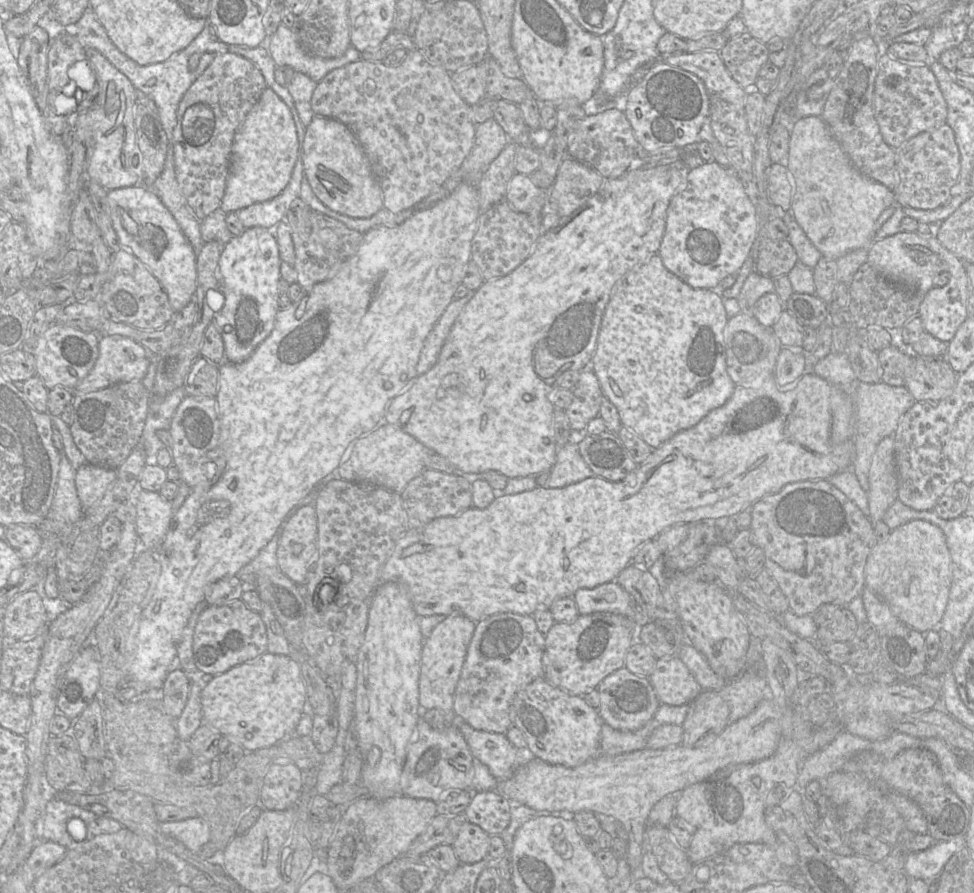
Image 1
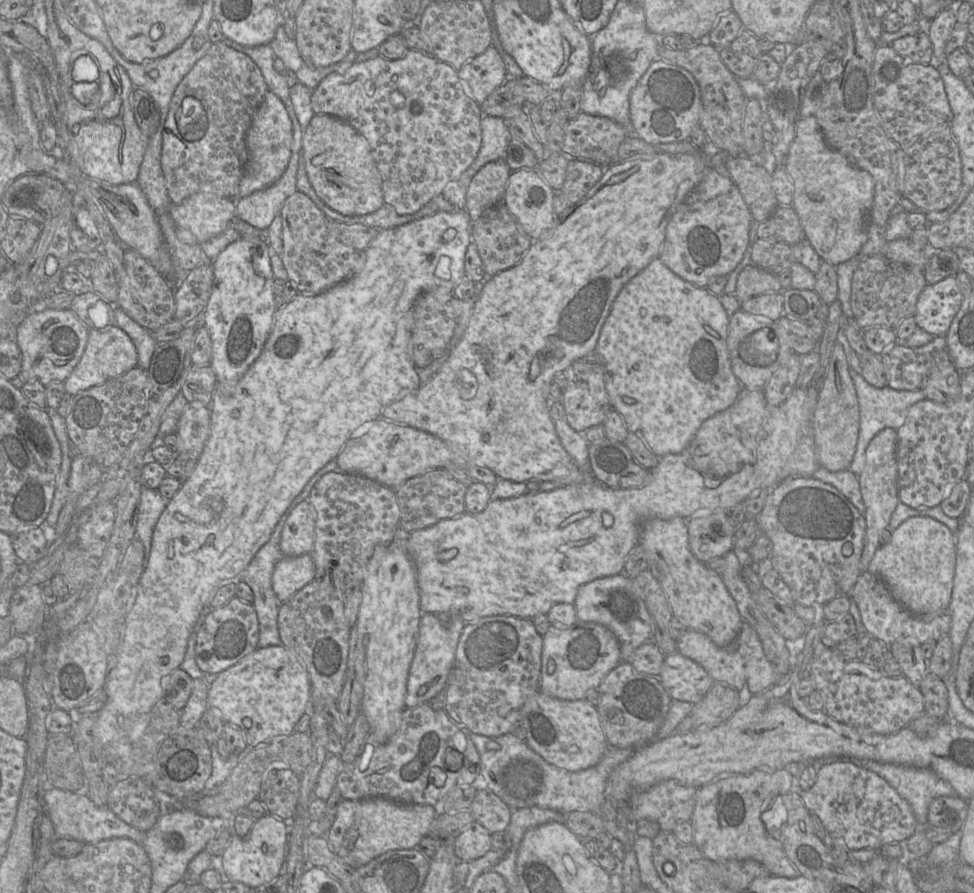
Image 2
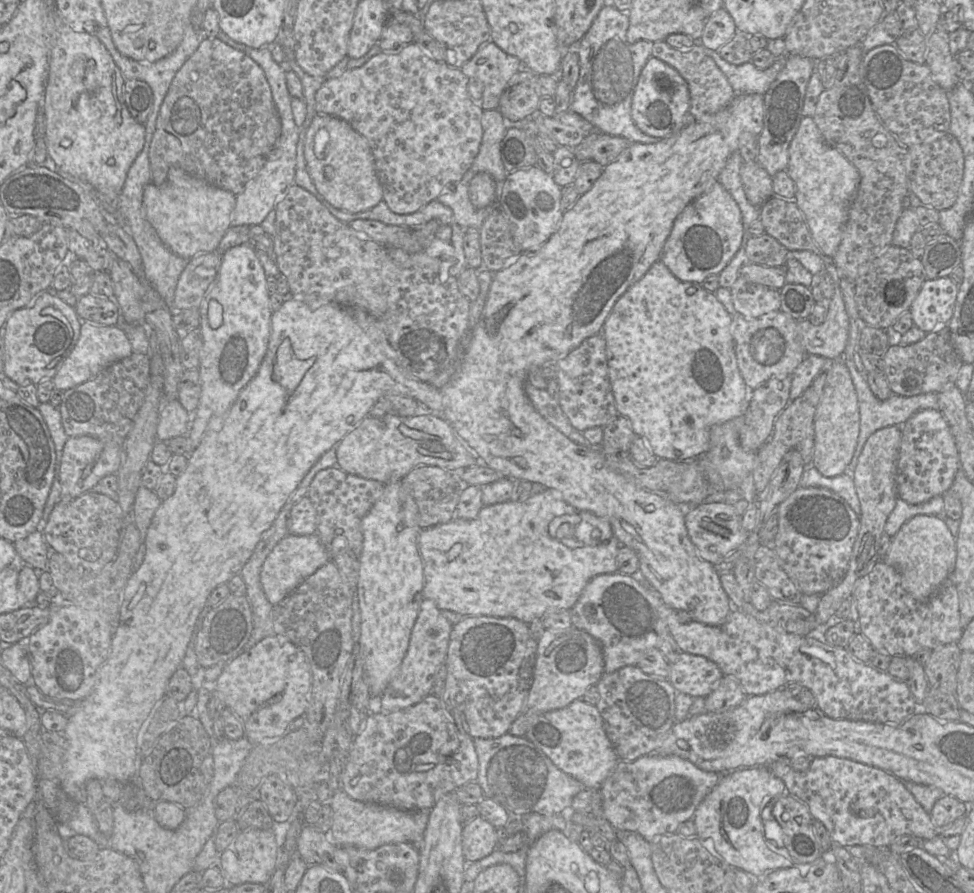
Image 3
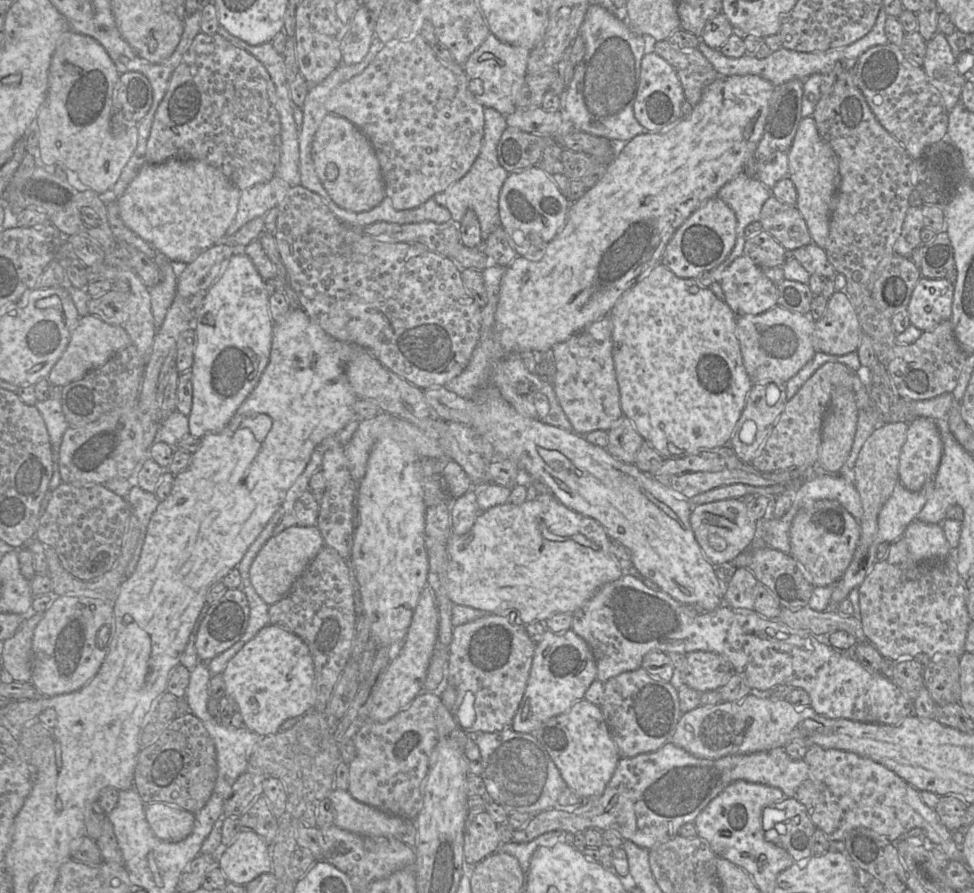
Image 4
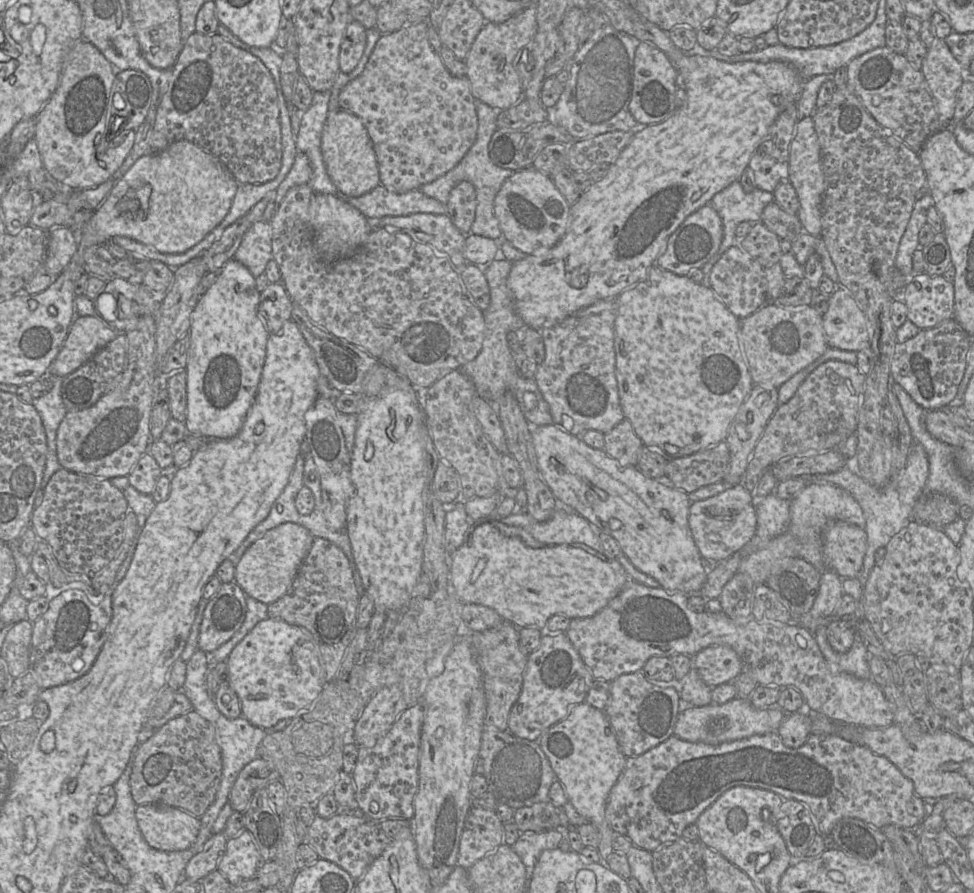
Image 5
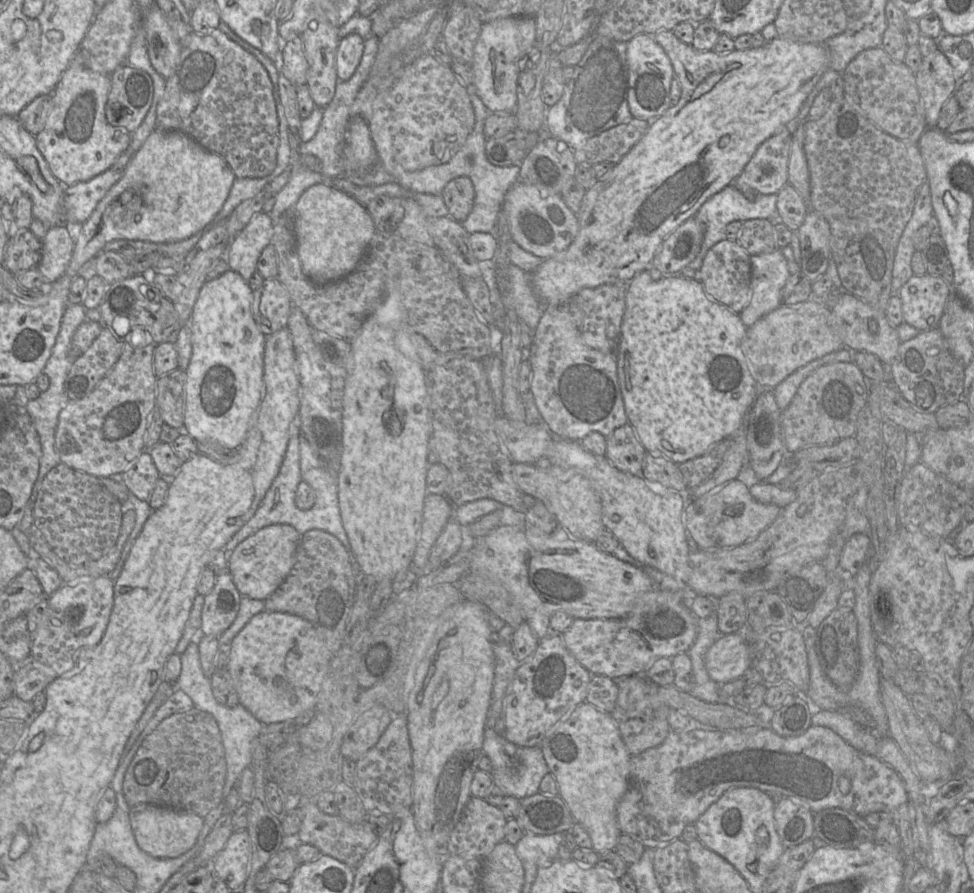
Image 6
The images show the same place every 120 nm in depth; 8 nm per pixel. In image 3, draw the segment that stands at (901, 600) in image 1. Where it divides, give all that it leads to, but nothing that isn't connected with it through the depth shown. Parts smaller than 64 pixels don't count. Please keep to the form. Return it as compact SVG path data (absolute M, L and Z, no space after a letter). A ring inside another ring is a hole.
M917 515L892 537L890 549L881 560L899 572L901 585L908 594L917 601L926 601L951 579L956 557L956 541L942 519Z

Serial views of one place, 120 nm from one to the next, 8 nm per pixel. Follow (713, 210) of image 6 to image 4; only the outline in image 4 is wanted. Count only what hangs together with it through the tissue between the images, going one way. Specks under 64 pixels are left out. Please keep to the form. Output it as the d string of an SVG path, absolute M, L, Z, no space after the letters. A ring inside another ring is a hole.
M740 172L727 182L717 196L734 211L737 218L736 243L727 258L711 271L714 281L720 283L723 273L730 264L744 254L746 241L745 228L752 222L760 220L760 213L766 200L772 196L771 189L757 178L749 178Z

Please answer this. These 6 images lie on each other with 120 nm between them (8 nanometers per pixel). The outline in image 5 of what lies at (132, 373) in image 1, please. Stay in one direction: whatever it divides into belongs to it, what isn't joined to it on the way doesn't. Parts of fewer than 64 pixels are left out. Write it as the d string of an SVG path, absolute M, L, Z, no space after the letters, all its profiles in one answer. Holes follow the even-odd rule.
M77 316L47 372L55 376L66 377L118 334L96 316Z

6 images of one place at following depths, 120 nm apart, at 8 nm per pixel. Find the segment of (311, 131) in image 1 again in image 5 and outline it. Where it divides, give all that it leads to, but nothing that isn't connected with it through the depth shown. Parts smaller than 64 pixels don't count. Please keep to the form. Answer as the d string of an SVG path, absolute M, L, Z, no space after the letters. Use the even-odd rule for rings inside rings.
M345 110L328 112L322 132L321 152L331 181L343 194L362 196L380 184L372 141L362 121L353 113Z

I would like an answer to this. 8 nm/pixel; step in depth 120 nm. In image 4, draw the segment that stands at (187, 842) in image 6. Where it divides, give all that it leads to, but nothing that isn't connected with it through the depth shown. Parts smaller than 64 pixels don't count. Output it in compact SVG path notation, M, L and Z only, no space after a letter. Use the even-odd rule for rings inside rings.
M161 802L145 804L145 816L154 835L167 842L184 840L191 834L195 822L192 812Z

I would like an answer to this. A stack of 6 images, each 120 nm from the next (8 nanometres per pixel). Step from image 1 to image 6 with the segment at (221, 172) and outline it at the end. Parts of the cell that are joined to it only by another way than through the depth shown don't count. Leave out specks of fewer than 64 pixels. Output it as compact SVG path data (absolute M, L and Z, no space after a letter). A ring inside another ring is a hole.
M219 28L212 29L206 33L196 33L191 31L181 42L181 53L179 62L174 73L166 79L164 95L158 103L156 128L163 130L181 131L205 149L219 154L225 159L230 166L236 178L264 178L269 176L275 169L277 164L277 149L279 145L279 122L277 117L275 100L273 97L273 85L264 66L257 58L242 48L240 45L232 41Z

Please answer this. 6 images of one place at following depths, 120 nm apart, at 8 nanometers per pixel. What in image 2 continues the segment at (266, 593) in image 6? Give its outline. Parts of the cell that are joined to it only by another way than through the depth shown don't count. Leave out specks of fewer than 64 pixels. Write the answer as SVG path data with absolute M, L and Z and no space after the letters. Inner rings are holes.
M310 553L282 556L272 575L272 587L278 600L283 603L313 579L315 579L315 565Z

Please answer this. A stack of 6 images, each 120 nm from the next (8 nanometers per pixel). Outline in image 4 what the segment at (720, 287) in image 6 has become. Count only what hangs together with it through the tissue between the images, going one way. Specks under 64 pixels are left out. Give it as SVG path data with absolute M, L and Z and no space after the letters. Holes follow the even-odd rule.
M744 254L725 270L720 285L725 295L724 302L737 317L758 315L777 305L777 285L764 274L761 267Z

